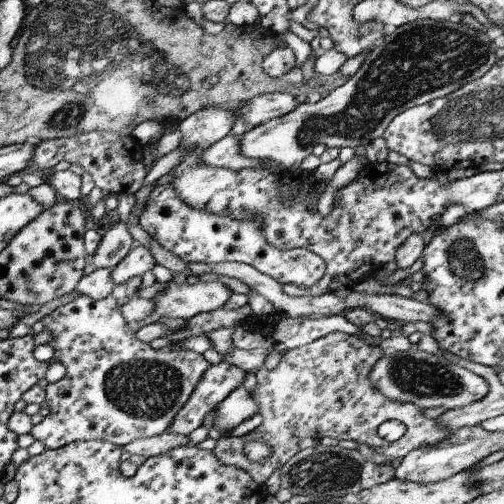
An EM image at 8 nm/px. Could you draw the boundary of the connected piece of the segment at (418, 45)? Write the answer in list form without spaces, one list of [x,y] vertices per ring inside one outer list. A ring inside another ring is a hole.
[[[415,19],[412,22],[404,23],[395,27],[395,30],[389,35],[381,37],[375,46],[365,54],[364,62],[359,65],[359,68],[349,77],[349,79],[341,86],[334,88],[331,92],[328,92],[324,97],[320,98],[317,102],[307,103],[303,101],[298,104],[296,107],[293,107],[293,110],[290,110],[287,114],[280,116],[279,118],[261,123],[256,127],[247,129],[239,137],[239,154],[244,156],[246,159],[267,159],[269,161],[275,161],[281,170],[290,169],[293,165],[299,165],[301,160],[305,158],[308,154],[311,154],[311,149],[316,144],[324,144],[325,148],[343,148],[349,146],[349,148],[355,148],[356,146],[365,146],[369,144],[373,138],[381,137],[382,132],[385,130],[385,127],[389,124],[389,121],[397,116],[403,109],[408,109],[413,106],[422,105],[430,100],[447,96],[450,92],[457,90],[460,86],[467,84],[469,81],[477,80],[480,76],[483,76],[495,62],[495,47],[491,44],[490,38],[492,34],[487,34],[485,32],[475,31],[468,28],[461,22],[453,22],[453,19],[450,20],[440,20],[440,19]]]

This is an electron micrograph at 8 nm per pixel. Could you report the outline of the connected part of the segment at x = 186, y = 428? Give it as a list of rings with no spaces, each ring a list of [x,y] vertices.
[[[221,360],[209,365],[198,378],[186,403],[176,412],[165,431],[188,435],[201,426],[203,418],[238,386],[242,386],[246,372]]]

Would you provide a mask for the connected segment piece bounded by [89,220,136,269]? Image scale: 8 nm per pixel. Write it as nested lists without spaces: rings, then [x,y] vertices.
[[[120,220],[112,225],[104,224],[100,231],[100,243],[89,262],[96,269],[113,269],[136,243],[129,235],[127,226]]]

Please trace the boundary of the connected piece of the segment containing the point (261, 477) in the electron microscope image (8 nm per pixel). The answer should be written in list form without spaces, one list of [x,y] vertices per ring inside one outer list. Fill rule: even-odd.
[[[341,331],[328,332],[325,336],[307,343],[306,345],[295,347],[283,352],[283,356],[273,370],[267,370],[261,367],[254,372],[257,386],[250,395],[257,401],[258,413],[263,420],[259,426],[252,431],[240,437],[226,437],[216,440],[215,447],[211,450],[214,457],[223,464],[233,464],[241,468],[243,462],[235,462],[235,448],[241,448],[249,441],[261,441],[270,446],[272,450],[269,453],[269,466],[265,464],[263,468],[249,468],[247,472],[251,478],[263,486],[263,482],[269,478],[269,475],[275,468],[285,464],[291,456],[300,449],[297,443],[301,438],[320,439],[323,436],[337,438],[337,440],[353,440],[353,442],[367,444],[375,452],[383,454],[387,459],[403,458],[410,450],[420,446],[437,444],[439,441],[446,439],[449,434],[438,426],[438,418],[427,419],[419,412],[419,407],[411,403],[400,403],[390,401],[385,398],[379,391],[376,391],[368,379],[369,371],[373,363],[380,359],[386,351],[379,347],[369,346],[355,335],[348,335]],[[385,420],[399,420],[405,425],[404,434],[395,441],[388,442],[377,435],[377,426]]]

